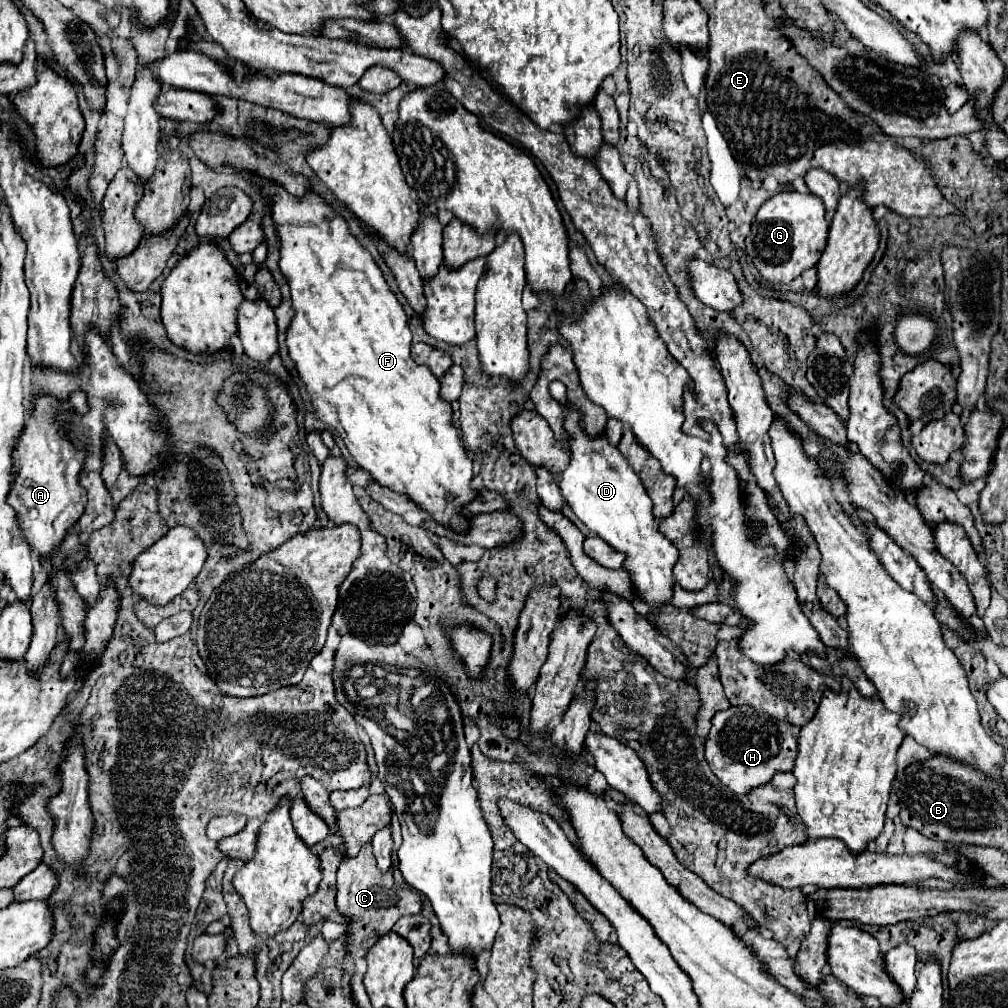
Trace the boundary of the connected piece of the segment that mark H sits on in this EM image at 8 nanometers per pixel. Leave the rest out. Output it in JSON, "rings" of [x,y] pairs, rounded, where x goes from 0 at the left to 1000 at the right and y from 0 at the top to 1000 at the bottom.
{"rings":[[[724,700],[706,712],[706,722],[700,732],[700,756],[712,774],[730,788],[758,780],[772,766],[784,766],[792,750],[792,726],[776,714],[768,714],[744,700]]]}

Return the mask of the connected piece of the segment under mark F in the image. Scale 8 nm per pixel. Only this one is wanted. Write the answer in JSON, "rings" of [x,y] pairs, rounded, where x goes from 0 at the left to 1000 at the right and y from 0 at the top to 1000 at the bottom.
{"rings":[[[260,179],[258,187],[270,187],[274,192],[270,194],[270,200],[268,200],[268,208],[270,208],[270,216],[276,224],[276,234],[280,238],[280,246],[278,246],[278,268],[280,272],[286,276],[286,282],[288,282],[288,290],[290,290],[290,304],[292,304],[292,315],[290,315],[290,321],[286,325],[286,331],[284,331],[284,341],[286,341],[286,347],[288,347],[288,355],[292,357],[296,369],[298,369],[298,375],[302,377],[304,385],[306,385],[306,391],[310,395],[310,401],[313,405],[313,411],[315,415],[329,427],[333,427],[337,431],[337,435],[341,437],[341,440],[345,442],[347,450],[351,452],[353,460],[357,464],[361,464],[369,476],[373,476],[375,480],[395,488],[395,490],[403,490],[413,502],[417,502],[419,506],[423,506],[431,518],[442,522],[442,524],[448,524],[450,528],[460,528],[464,524],[464,512],[460,510],[460,502],[468,496],[474,494],[476,486],[472,486],[468,482],[468,474],[470,474],[470,466],[468,466],[468,454],[464,454],[458,438],[456,438],[456,433],[454,433],[454,427],[452,423],[448,421],[448,403],[437,395],[437,379],[433,373],[429,373],[427,365],[425,363],[417,363],[409,357],[407,353],[407,343],[409,343],[409,331],[405,327],[405,321],[403,321],[403,312],[399,308],[399,304],[395,302],[393,294],[389,292],[389,288],[385,286],[377,266],[373,264],[373,260],[369,258],[367,250],[361,248],[355,238],[347,232],[345,228],[345,222],[343,218],[327,204],[323,202],[313,190],[304,190],[302,198],[294,198],[292,194],[286,194],[276,183],[270,183],[270,181],[264,181]]]}

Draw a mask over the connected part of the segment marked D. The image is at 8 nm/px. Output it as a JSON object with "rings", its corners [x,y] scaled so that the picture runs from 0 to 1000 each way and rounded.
{"rings":[[[556,377],[546,381],[546,393],[560,405],[560,429],[565,446],[565,458],[556,470],[556,488],[562,500],[569,506],[591,532],[601,536],[607,544],[621,548],[619,563],[625,567],[633,593],[647,605],[665,595],[669,583],[667,563],[673,556],[671,542],[653,526],[653,516],[647,508],[647,496],[641,490],[637,476],[631,472],[621,452],[615,450],[599,433],[583,433],[577,425],[577,409],[567,405],[562,393],[562,383]]]}

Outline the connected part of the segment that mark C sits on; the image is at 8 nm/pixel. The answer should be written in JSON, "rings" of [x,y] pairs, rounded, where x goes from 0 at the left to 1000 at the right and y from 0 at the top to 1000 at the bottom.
{"rings":[[[361,837],[355,849],[341,851],[335,859],[335,901],[347,909],[347,927],[353,933],[353,925],[365,925],[365,929],[381,929],[389,923],[397,909],[415,907],[419,903],[419,891],[407,881],[391,877],[389,861],[385,865],[375,863],[369,847],[369,837]]]}

